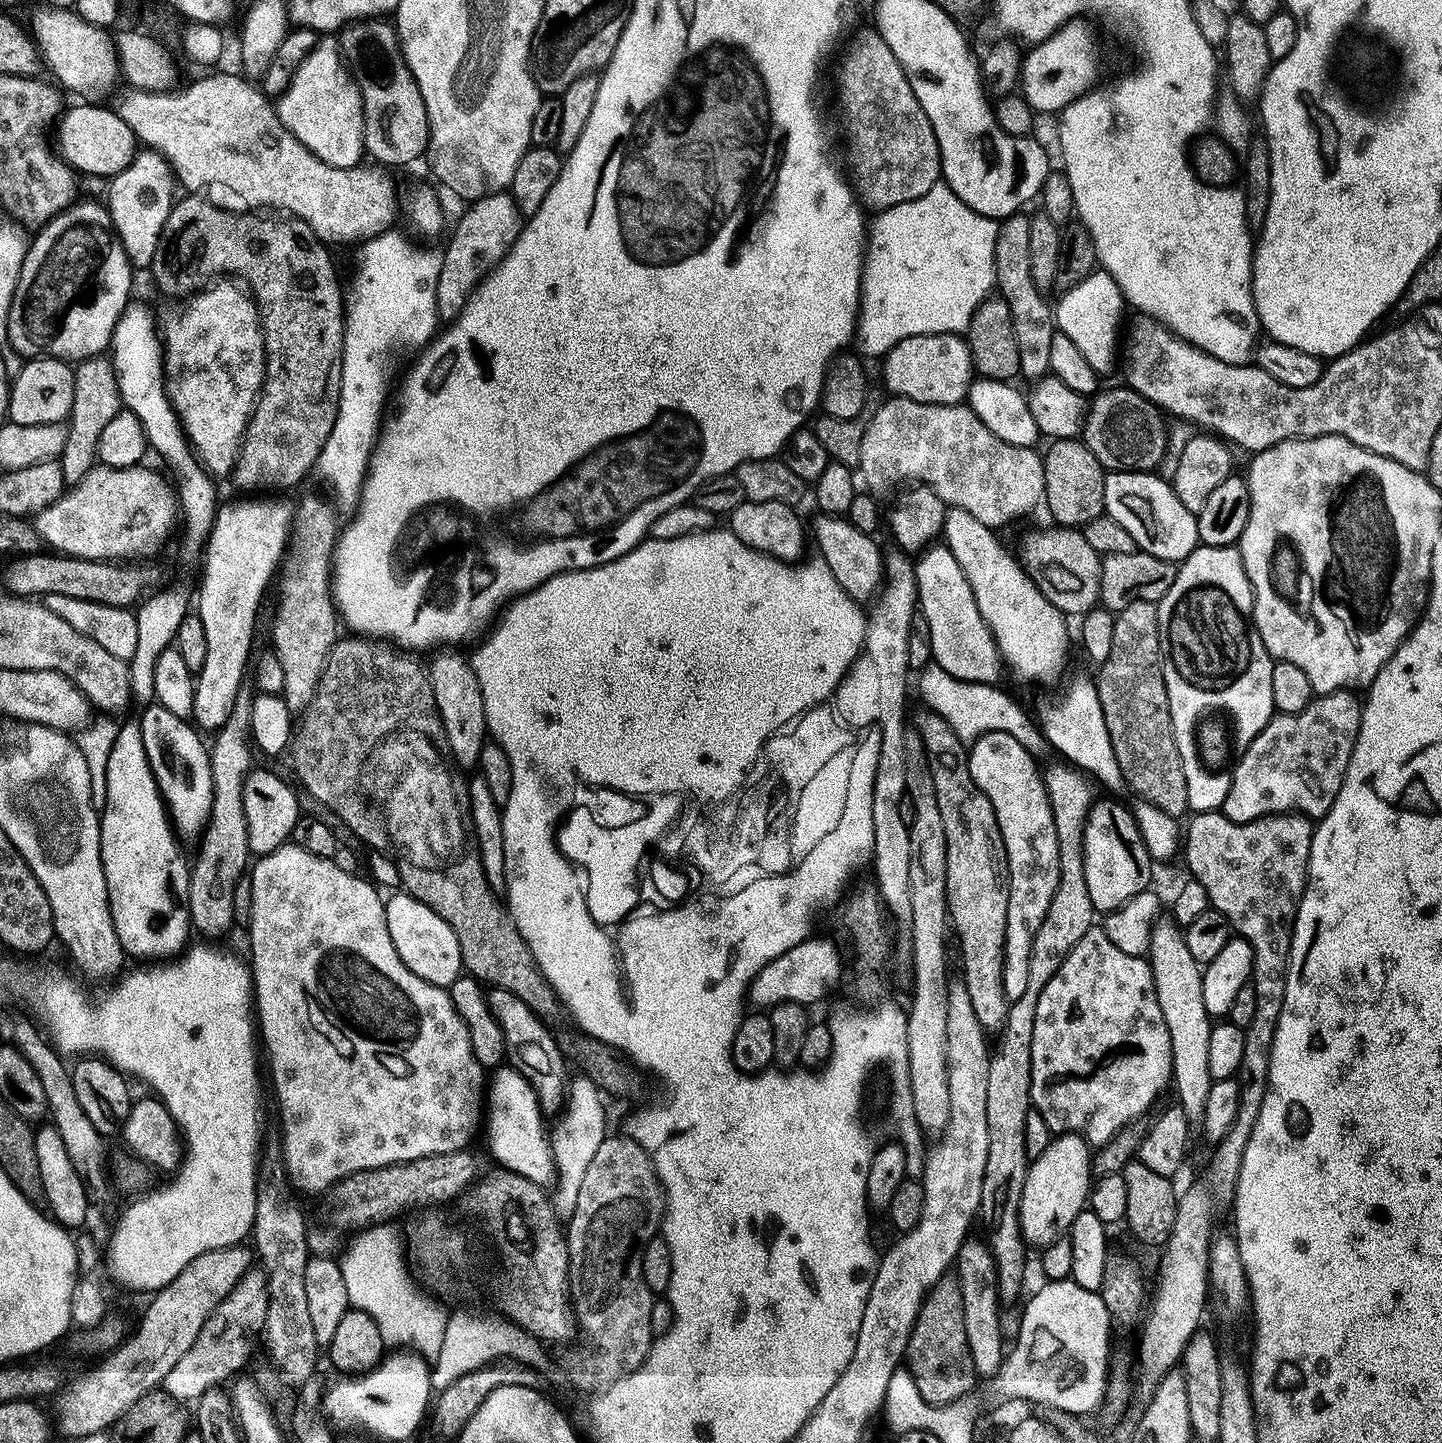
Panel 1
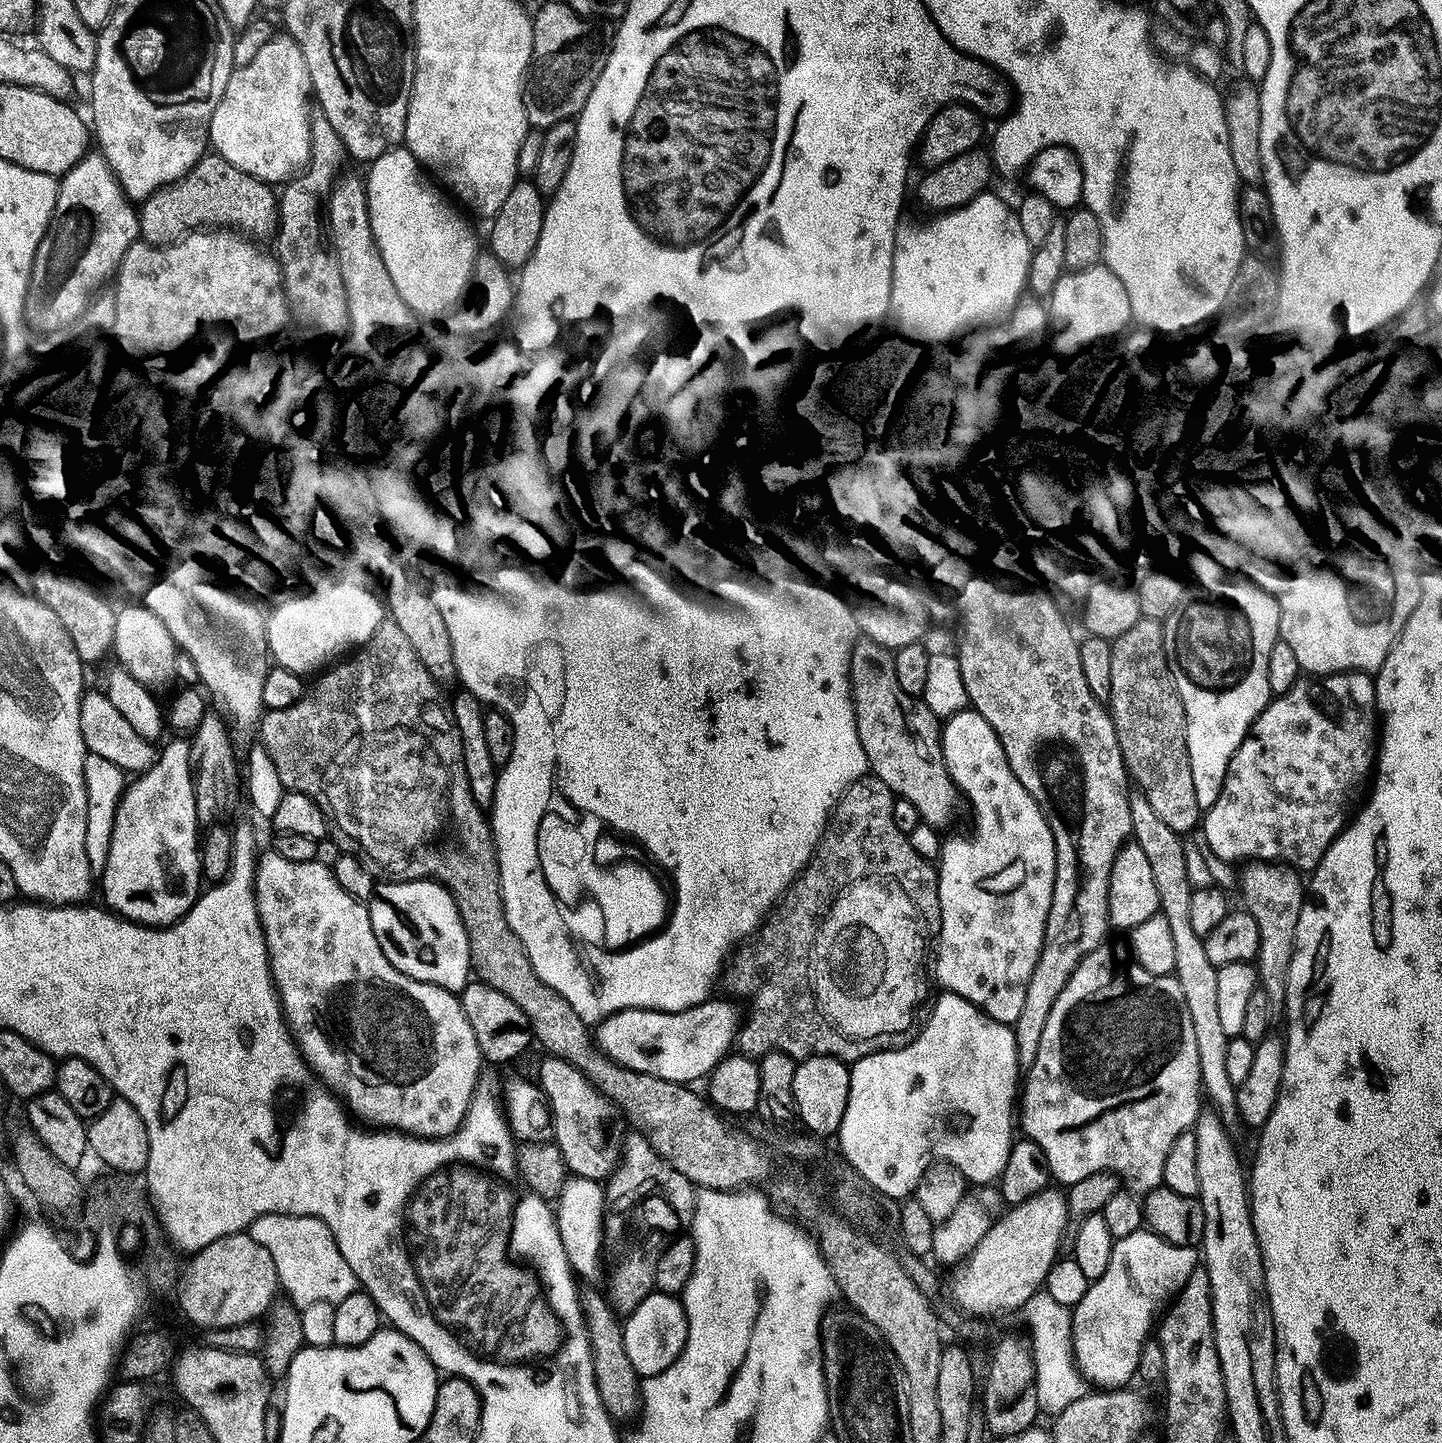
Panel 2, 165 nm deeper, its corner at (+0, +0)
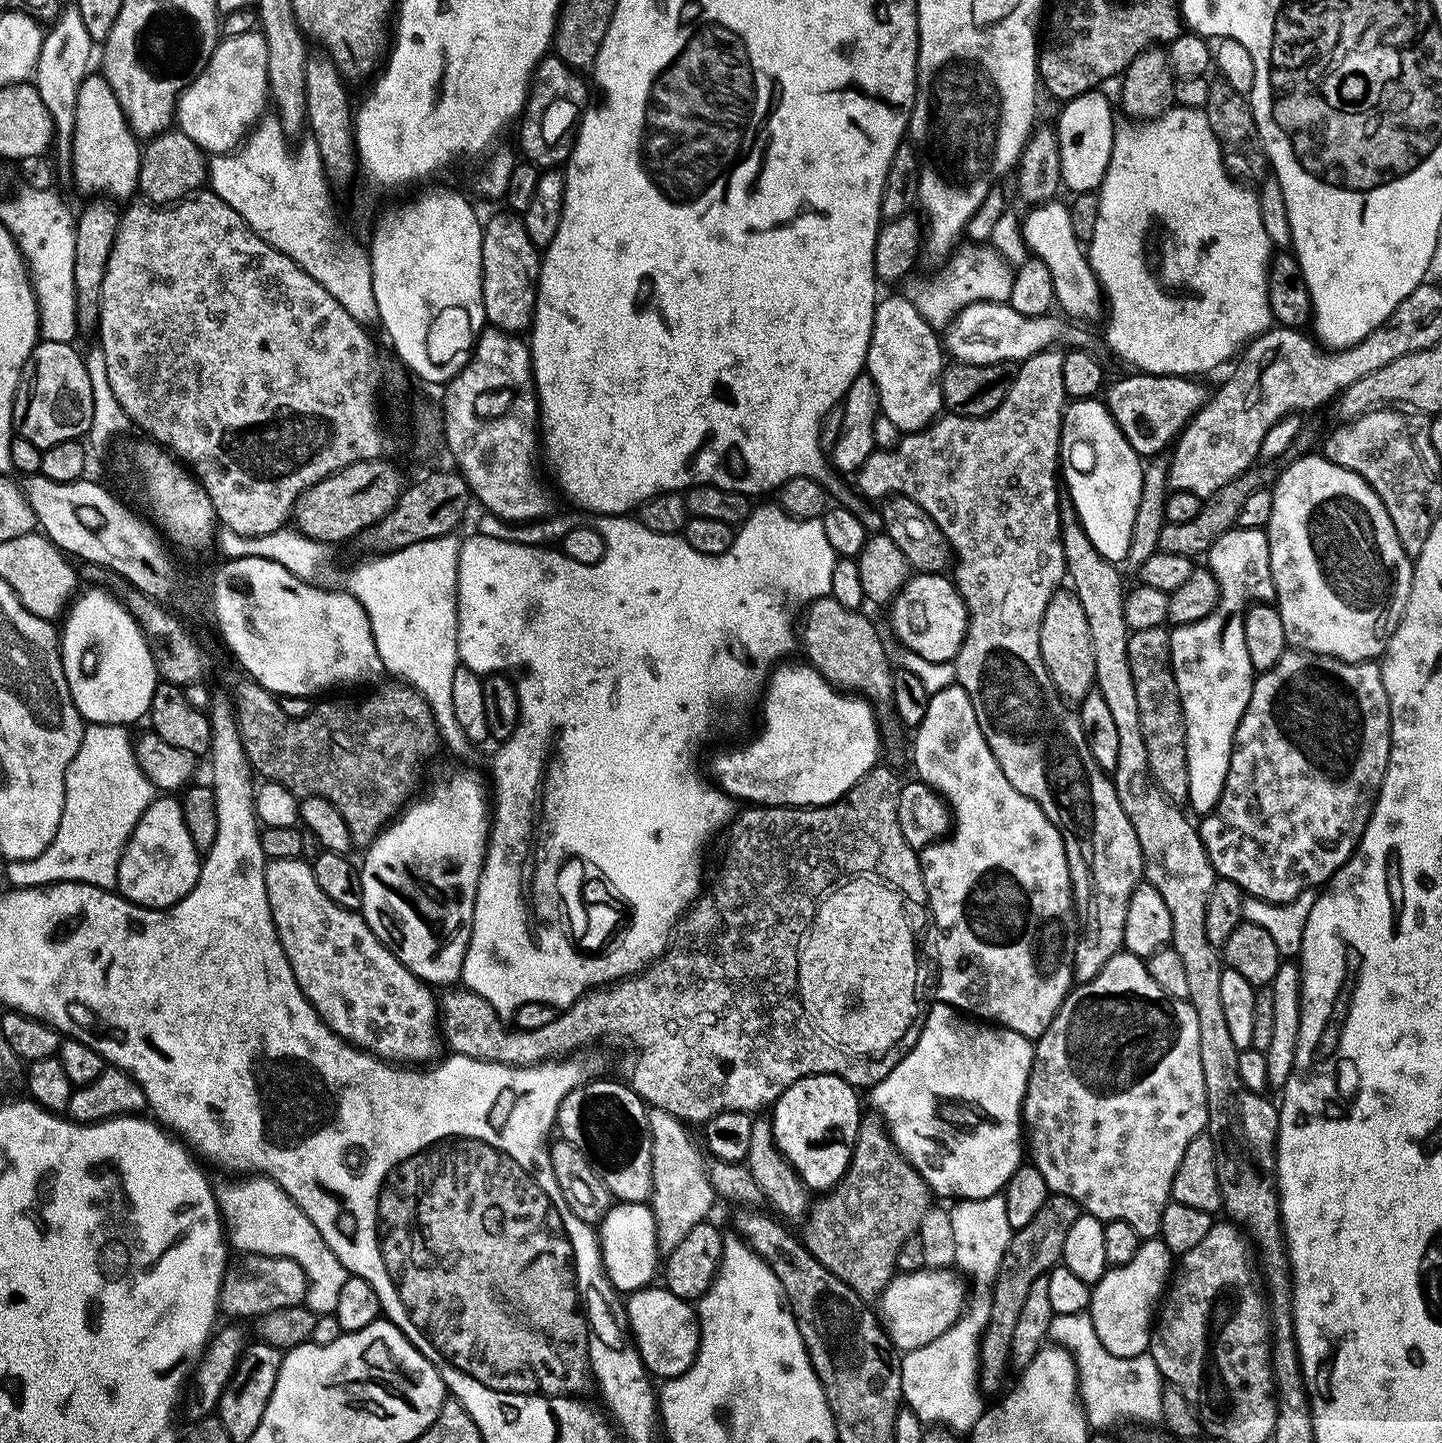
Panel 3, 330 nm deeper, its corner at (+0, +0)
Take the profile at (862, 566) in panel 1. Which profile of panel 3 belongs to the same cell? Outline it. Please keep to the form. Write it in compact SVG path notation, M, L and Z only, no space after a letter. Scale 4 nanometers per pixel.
M921 572L909 578L890 601L892 632L897 641L929 662L955 661L968 629L968 611L947 575Z

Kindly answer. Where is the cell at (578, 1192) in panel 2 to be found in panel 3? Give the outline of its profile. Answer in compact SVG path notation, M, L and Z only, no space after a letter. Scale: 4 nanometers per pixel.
M617 1201L600 1221L598 1239L604 1272L614 1289L622 1294L631 1294L653 1283L652 1278L660 1266L660 1251L656 1223L647 1203Z

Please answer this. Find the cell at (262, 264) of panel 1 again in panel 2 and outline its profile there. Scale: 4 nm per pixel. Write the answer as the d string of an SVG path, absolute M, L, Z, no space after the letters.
M206 154L192 167L181 180L168 184L139 205L140 236L149 244L163 246L169 242L176 242L185 235L186 230L200 230L205 226L227 226L232 230L248 230L256 228L260 220L267 216L275 217L278 212L278 196L273 185L254 178L238 166L226 162L219 154Z

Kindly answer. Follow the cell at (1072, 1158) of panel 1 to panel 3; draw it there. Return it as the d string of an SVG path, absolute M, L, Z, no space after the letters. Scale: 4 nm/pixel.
M925 1266L917 1272L902 1272L893 1276L878 1297L878 1316L891 1347L897 1353L905 1354L926 1346L948 1330L965 1311L966 1284L964 1288L963 1283L965 1281L955 1271L947 1268Z

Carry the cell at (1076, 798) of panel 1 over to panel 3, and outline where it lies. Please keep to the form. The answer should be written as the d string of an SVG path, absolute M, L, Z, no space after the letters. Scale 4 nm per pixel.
M1055 347L1047 348L1044 352L1036 353L1028 360L1025 360L1015 370L1016 377L1012 376L1007 385L1007 392L1004 401L987 416L957 416L944 414L932 421L927 427L918 429L916 432L903 433L893 448L877 447L866 458L866 462L855 473L856 488L868 500L883 501L893 495L905 495L918 503L930 518L938 524L939 530L946 536L954 557L954 583L958 594L964 600L968 611L968 629L964 635L962 646L955 658L956 683L970 694L970 702L974 706L974 714L982 726L982 734L998 762L1002 766L1002 774L1010 781L1010 786L1018 790L1018 794L1026 794L1026 798L1034 801L1039 808L1050 818L1052 825L1058 830L1058 834L1064 843L1066 850L1066 862L1070 870L1070 882L1072 883L1072 907L1074 909L1074 920L1080 923L1080 941L1075 941L1072 952L1072 974L1076 984L1085 984L1114 958L1114 954L1124 947L1124 931L1126 930L1126 906L1130 906L1130 894L1142 882L1144 874L1144 859L1142 858L1142 846L1138 846L1138 834L1134 834L1134 826L1130 826L1130 818L1126 818L1126 810L1122 810L1122 802L1118 802L1118 794L1113 777L1105 769L1101 768L1096 756L1090 754L1088 745L1088 733L1084 730L1084 723L1080 720L1075 711L1067 708L1055 684L1052 683L1050 674L1046 670L1046 662L1042 662L1042 646L1040 645L1040 623L1042 614L1046 614L1046 606L1050 598L1065 583L1066 569L1064 566L1064 543L1060 537L1060 502L1062 499L1061 489L1058 487L1058 465L1060 464L1060 425L1064 419L1066 407L1066 393L1062 382L1062 366L1064 365L1064 352Z

